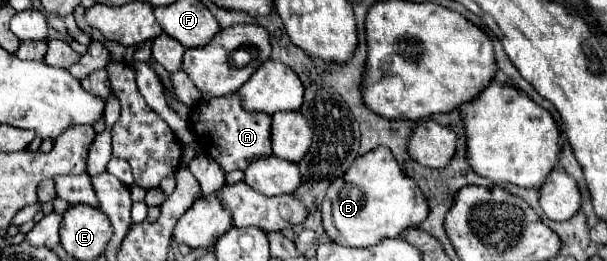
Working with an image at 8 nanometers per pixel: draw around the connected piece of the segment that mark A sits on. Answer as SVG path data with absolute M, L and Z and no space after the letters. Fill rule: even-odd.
M237 94L221 96L219 100L213 98L211 102L193 106L191 124L197 144L221 166L225 174L233 170L245 170L253 160L271 156L271 116L261 112L245 112L237 100Z

